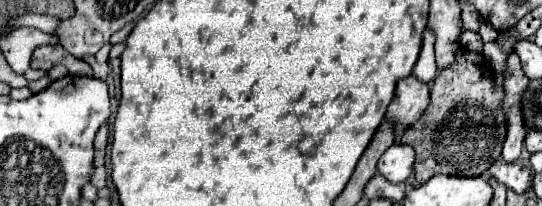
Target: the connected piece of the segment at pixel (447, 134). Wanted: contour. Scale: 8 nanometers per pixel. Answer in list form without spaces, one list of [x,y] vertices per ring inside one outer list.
[[[460,48],[454,64],[436,76],[428,110],[402,134],[402,144],[410,144],[416,150],[416,180],[424,184],[436,174],[480,176],[488,172],[492,160],[500,160],[506,136],[506,120],[504,112],[500,112],[502,100],[504,88],[494,86],[488,60],[478,52]]]

